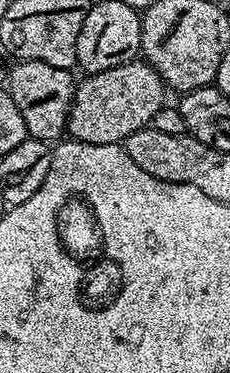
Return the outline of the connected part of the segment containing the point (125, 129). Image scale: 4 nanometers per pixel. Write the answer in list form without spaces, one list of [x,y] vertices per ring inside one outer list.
[[[145,59],[83,76],[74,91],[74,104],[66,118],[66,133],[84,143],[117,145],[125,142],[128,135],[140,132],[153,122],[156,111],[167,104],[166,93],[168,87],[161,75]]]

